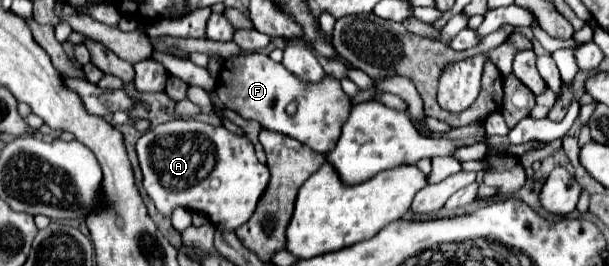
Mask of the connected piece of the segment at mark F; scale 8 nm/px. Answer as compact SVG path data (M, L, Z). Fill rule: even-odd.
M261 52L239 54L235 58L225 60L223 70L217 78L215 92L217 92L217 100L225 108L235 110L243 118L257 120L267 130L275 130L285 136L291 136L321 154L335 148L341 136L341 126L345 124L353 108L351 98L343 92L341 82L335 76L325 74L323 80L309 82L289 72L283 64L273 62L267 54ZM289 102L297 102L297 112L293 116L285 112L285 106Z

